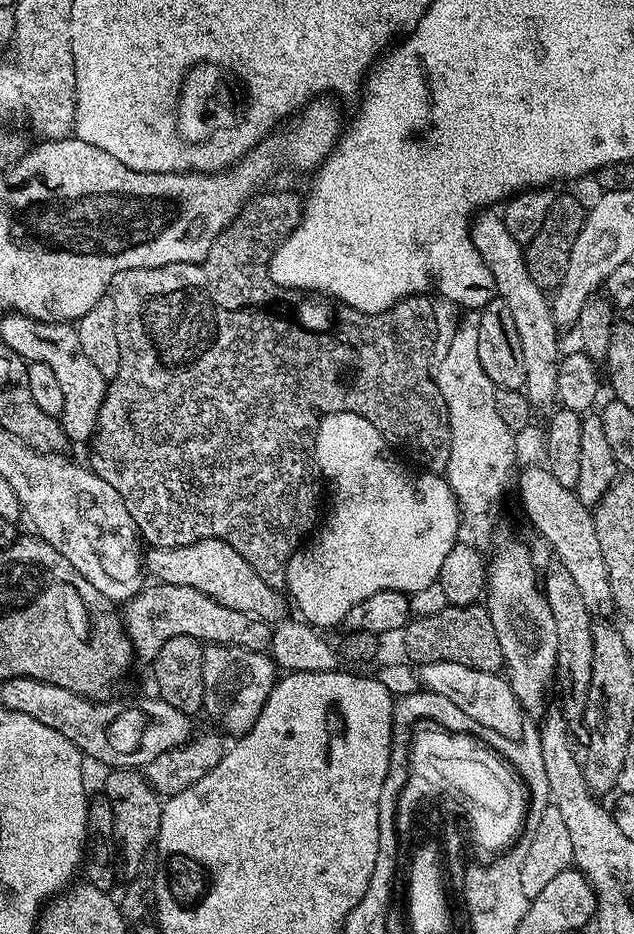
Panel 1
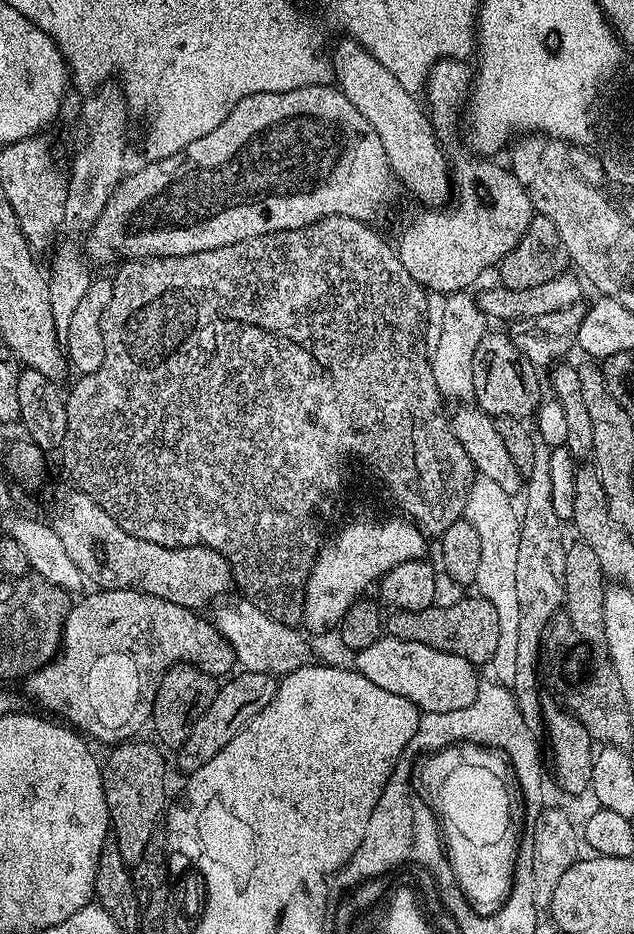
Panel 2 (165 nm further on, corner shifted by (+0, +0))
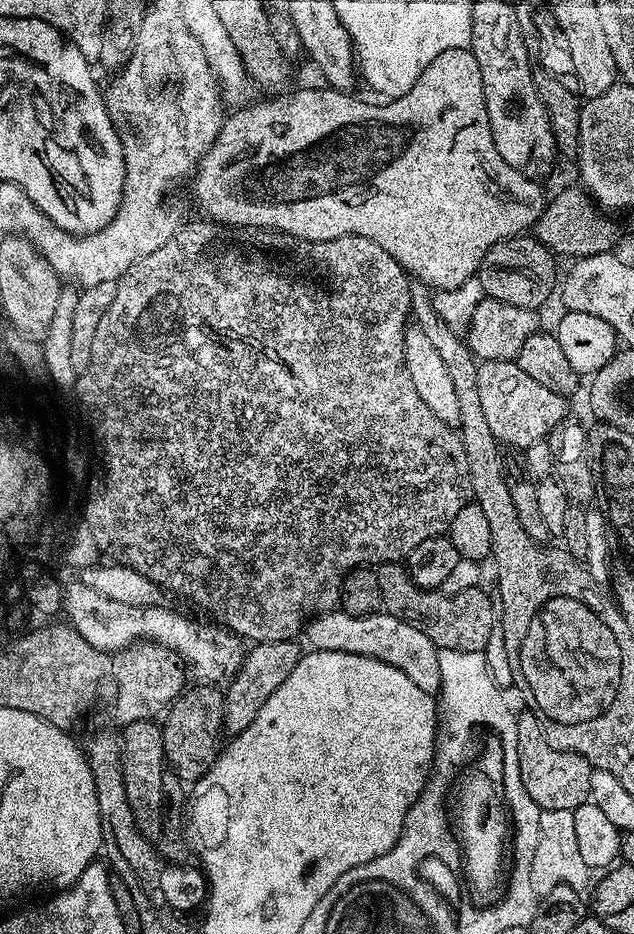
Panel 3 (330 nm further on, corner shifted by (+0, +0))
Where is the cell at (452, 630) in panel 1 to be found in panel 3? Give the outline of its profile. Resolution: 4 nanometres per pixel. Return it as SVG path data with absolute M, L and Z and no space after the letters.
M393 562L381 564L376 568L378 574L378 587L382 590L383 611L389 612L392 616L398 617L402 622L410 622L414 630L422 630L430 642L436 644L437 649L448 654L460 654L456 652L483 653L484 649L498 632L498 608L492 600L483 592L483 587L477 586L470 590L462 590L458 594L448 596L442 590L420 588L409 577L407 567L403 563Z

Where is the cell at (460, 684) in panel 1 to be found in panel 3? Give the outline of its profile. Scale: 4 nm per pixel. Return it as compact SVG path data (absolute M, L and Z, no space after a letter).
M343 610L321 612L313 615L306 624L306 637L317 652L334 650L346 654L362 654L370 658L378 658L406 674L414 686L433 694L440 691L440 669L442 656L436 644L422 634L422 630L414 630L410 622L402 622L383 610L369 616L355 616Z

